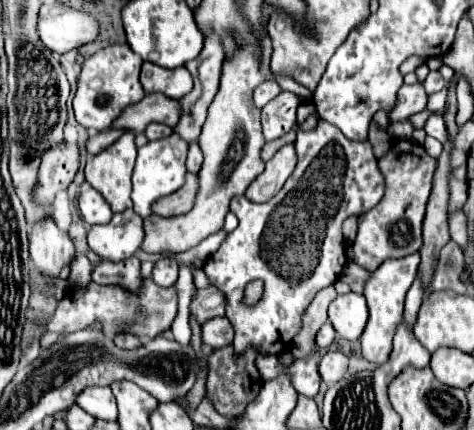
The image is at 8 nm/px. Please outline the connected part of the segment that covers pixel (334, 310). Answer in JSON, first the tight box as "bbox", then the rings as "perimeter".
{"bbox":[328,292,368,340],"perimeter":[[[356,292],[338,296],[328,308],[328,318],[340,338],[358,340],[368,320],[368,308],[364,296]]]}

